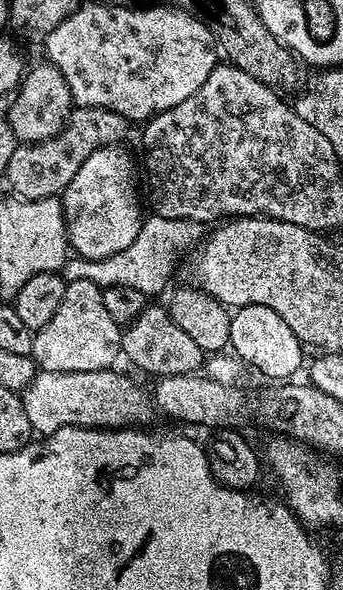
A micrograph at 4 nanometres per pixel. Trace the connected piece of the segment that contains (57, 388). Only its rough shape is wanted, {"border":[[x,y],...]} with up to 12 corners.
{"border":[[113,368],[40,371],[31,430],[138,427],[152,397]]}

